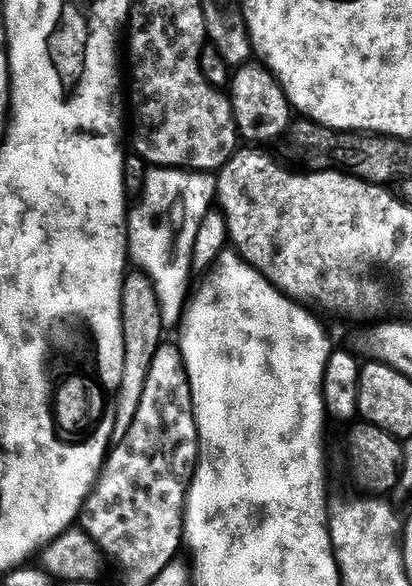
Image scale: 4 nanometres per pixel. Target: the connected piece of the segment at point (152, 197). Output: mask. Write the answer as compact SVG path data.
M156 166L150 167L146 174L145 190L141 193L139 199L136 201L137 209L134 207L129 213L129 251L131 253L131 260L140 271L144 272L146 276L152 280L157 297L161 303L161 320L165 323L166 329L176 329L180 325L187 307L187 297L191 292L191 284L189 288L189 272L193 268L192 252L195 250L196 235L199 234L200 223L203 222L204 215L209 209L214 207L217 200L217 176L207 173L198 172L196 170L186 170L183 168L159 168Z

